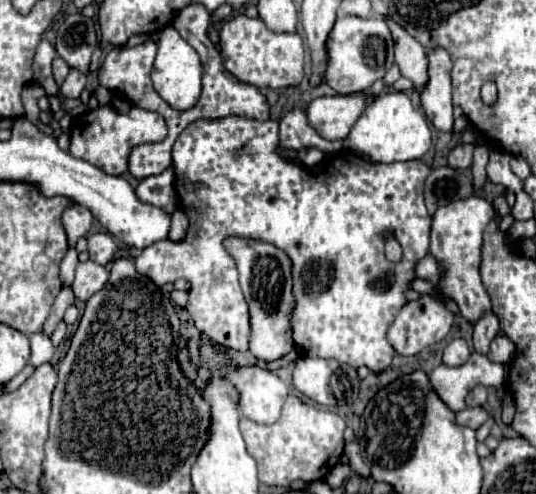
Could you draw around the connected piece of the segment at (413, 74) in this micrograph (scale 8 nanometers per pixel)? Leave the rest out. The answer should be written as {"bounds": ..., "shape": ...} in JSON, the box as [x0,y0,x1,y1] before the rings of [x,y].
{"bounds":[384,18,428,92],"shape":[[[384,18],[384,20],[386,20],[386,24],[388,24],[388,28],[390,28],[392,36],[394,36],[396,64],[400,66],[402,76],[410,78],[414,82],[414,88],[420,92],[422,86],[428,82],[424,48],[400,24],[394,24],[394,20],[390,20],[390,18]]]}

